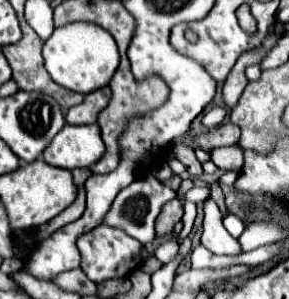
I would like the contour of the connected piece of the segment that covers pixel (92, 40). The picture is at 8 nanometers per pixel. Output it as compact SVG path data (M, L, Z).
M70 23L66 27L58 27L52 33L52 37L44 43L44 61L46 71L58 85L88 95L110 83L118 67L120 55L112 35L102 27L92 23Z

